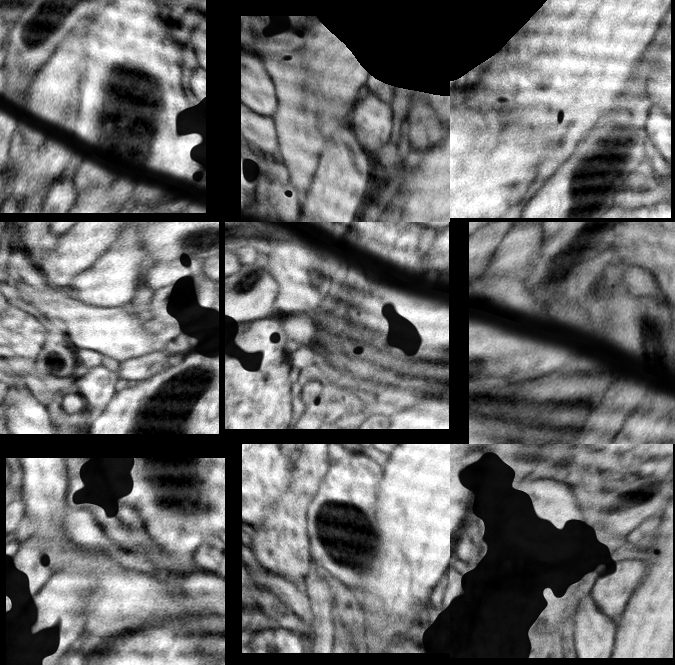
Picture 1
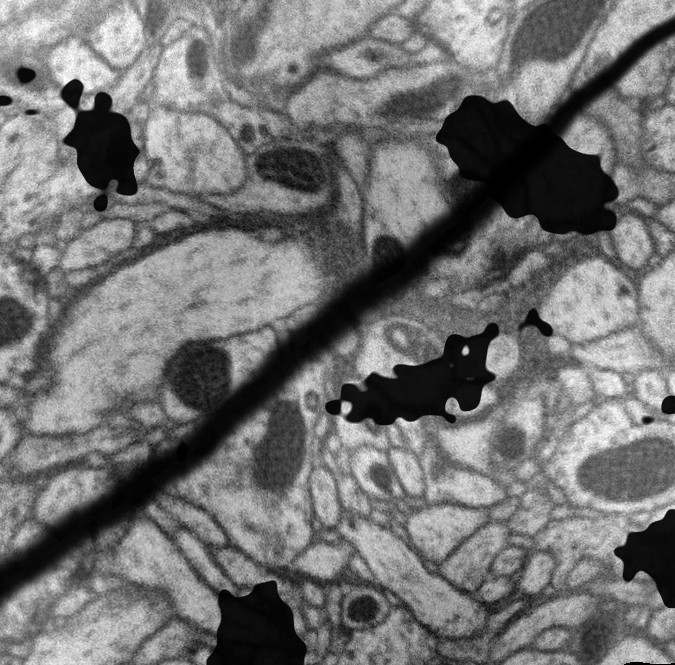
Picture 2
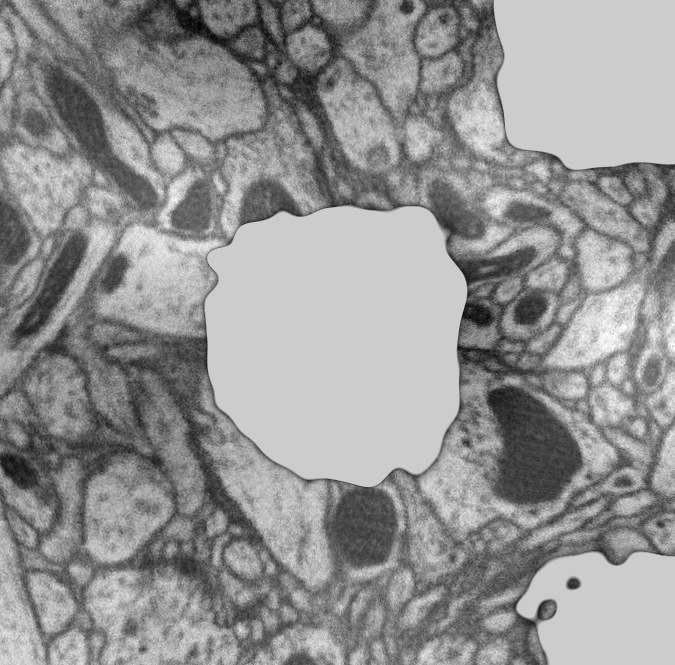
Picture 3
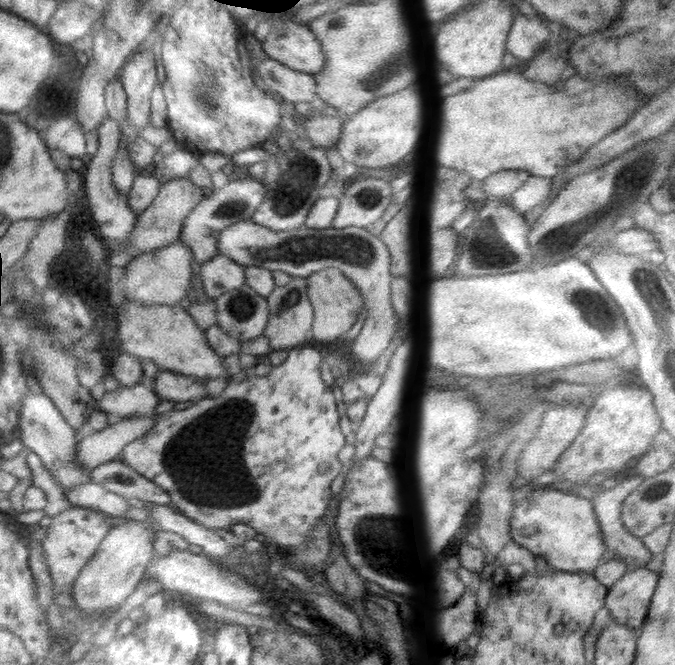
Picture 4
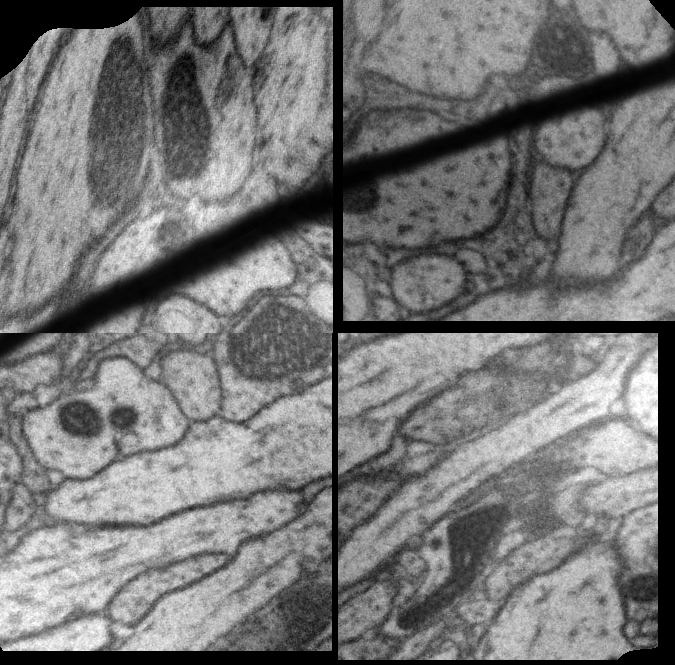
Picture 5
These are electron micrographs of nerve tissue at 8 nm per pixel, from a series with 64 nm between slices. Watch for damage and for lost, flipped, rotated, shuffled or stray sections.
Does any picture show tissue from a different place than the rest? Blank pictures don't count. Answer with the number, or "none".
5

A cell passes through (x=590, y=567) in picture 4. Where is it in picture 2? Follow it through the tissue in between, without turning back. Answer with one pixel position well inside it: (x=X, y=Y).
(x=193, y=153)

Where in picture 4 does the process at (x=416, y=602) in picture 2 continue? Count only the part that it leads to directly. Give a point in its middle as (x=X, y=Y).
(x=164, y=334)

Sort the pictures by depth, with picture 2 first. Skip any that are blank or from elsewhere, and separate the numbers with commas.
2, 1, 3, 4

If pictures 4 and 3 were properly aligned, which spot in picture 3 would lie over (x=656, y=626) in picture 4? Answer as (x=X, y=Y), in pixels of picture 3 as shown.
(x=28, y=635)

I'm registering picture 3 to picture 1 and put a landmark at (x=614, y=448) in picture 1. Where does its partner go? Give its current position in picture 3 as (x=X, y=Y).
(x=60, y=413)

